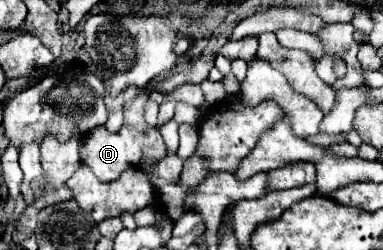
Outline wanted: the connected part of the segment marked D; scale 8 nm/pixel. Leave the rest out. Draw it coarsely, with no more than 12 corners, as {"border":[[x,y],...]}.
{"border":[[140,94],[124,107],[117,134],[97,126],[81,142],[81,162],[113,182],[143,158],[167,154],[147,126]]}

